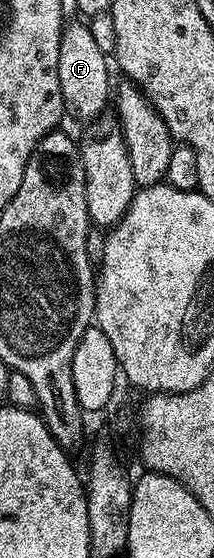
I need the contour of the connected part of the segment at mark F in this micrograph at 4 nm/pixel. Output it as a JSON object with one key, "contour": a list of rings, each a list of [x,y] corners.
{"contour":[[[84,21],[69,22],[64,30],[60,33],[60,52],[58,53],[58,85],[62,85],[62,97],[64,105],[69,116],[77,115],[80,119],[88,119],[87,121],[96,121],[101,118],[100,115],[104,111],[104,106],[110,103],[110,87],[108,91],[108,63],[110,67],[109,56],[102,53],[102,49],[98,49],[97,43],[94,41],[94,33],[91,26]]]}

